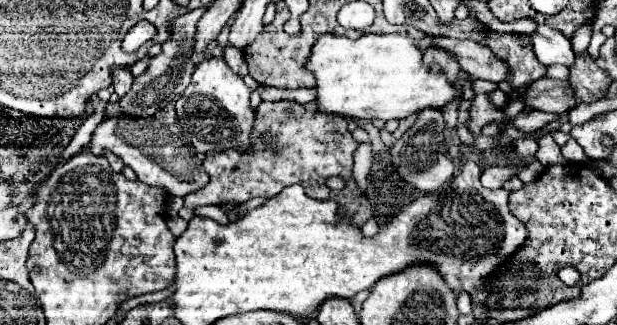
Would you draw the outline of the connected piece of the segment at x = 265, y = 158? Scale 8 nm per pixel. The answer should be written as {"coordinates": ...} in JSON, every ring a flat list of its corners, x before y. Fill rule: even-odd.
{"coordinates":[[275,101,275,103,261,103,255,111,255,121,251,127,251,145,247,151,241,149,225,149,223,153,207,153,203,161,203,169,209,173,211,181,195,191,189,193,185,199,185,207,197,207,197,205,221,205,221,203,243,203,251,197,273,197,283,187,299,183,305,187,307,195,311,199,333,199,339,205,339,211,345,215,351,225,361,227,373,213,365,197,361,197,355,189,355,183,351,181,351,167,353,167,353,153,359,147,359,143,353,139,351,131,347,129,345,117,325,115,317,109,315,103,295,103,295,101],[329,177,341,177,345,179,345,189,333,191,327,187]]}

